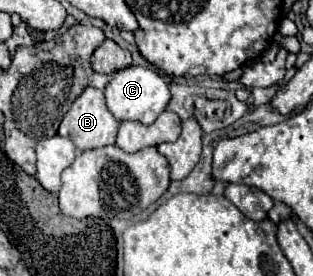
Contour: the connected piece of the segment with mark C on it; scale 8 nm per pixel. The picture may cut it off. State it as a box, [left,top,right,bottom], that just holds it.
[104,66,170,124]

